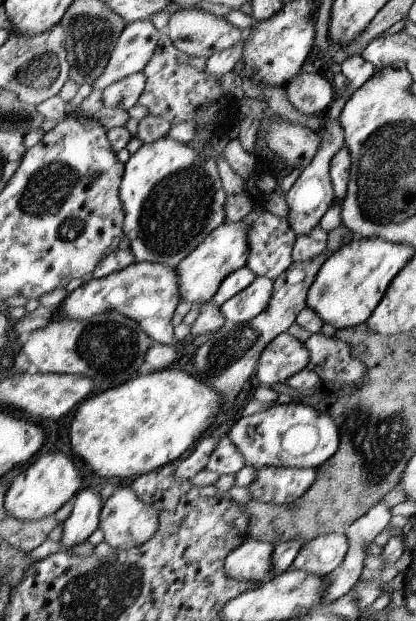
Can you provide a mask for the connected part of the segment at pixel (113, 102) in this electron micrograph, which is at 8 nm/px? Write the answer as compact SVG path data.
M139 72L111 83L101 93L103 108L111 107L111 109L127 111L137 105L137 99L144 89L144 81L143 73Z

